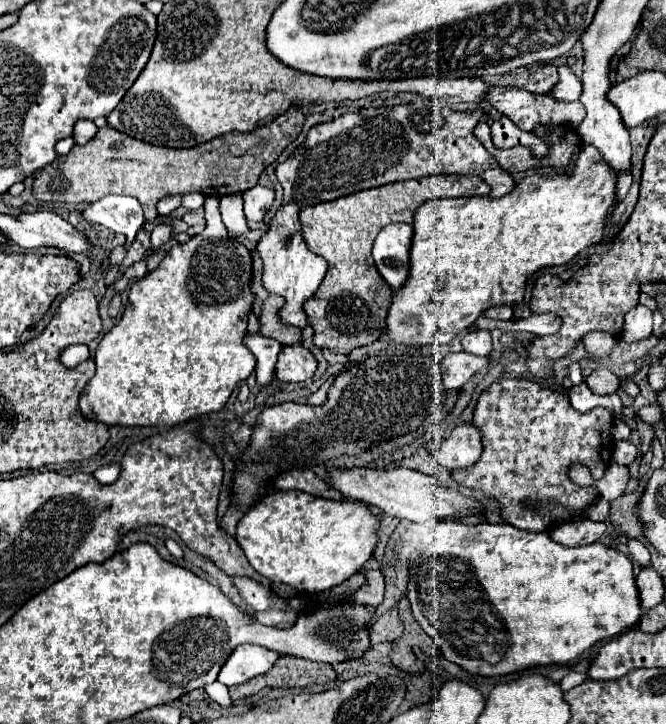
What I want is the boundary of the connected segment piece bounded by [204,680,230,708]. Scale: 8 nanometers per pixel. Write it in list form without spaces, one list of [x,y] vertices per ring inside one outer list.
[[[216,680],[216,682],[212,682],[212,684],[206,684],[206,686],[204,686],[204,690],[208,692],[208,696],[210,696],[212,700],[218,700],[218,704],[222,704],[224,708],[228,708],[228,706],[230,706],[228,686],[224,686],[224,684],[220,684],[220,682]]]

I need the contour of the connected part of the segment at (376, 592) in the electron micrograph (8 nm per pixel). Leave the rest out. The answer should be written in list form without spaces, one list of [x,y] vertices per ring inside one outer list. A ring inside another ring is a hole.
[[[368,570],[368,584],[362,586],[350,602],[358,602],[358,604],[372,604],[372,606],[380,606],[382,598],[384,598],[384,576],[380,570]]]

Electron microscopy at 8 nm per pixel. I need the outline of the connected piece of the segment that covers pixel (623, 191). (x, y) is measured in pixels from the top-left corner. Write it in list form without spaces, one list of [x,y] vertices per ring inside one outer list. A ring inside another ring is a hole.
[[[620,174],[618,176],[618,188],[616,188],[616,204],[620,204],[624,200],[624,196],[628,194],[632,184],[632,176],[630,174]]]

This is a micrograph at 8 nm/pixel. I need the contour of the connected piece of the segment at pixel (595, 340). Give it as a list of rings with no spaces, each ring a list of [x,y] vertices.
[[[588,332],[588,334],[582,338],[582,344],[584,344],[584,348],[588,350],[590,356],[602,358],[602,356],[608,356],[608,352],[610,352],[612,348],[618,346],[618,338],[606,334],[606,332]]]

